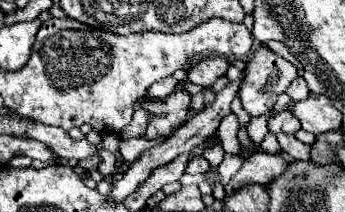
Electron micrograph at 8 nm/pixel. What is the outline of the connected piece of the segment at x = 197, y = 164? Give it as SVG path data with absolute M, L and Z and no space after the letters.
M193 158L193 160L189 160L189 164L187 164L187 168L185 168L185 172L187 174L201 174L201 172L205 172L205 170L209 170L209 164L207 164L207 160L205 158Z

